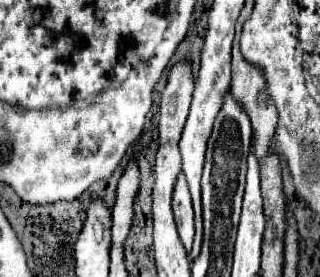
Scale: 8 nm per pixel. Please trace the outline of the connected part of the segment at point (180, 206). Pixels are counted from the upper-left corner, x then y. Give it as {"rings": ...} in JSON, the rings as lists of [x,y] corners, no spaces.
{"rings":[[[181,173],[175,191],[173,191],[173,213],[175,213],[175,223],[179,229],[179,237],[185,245],[187,251],[191,251],[193,243],[193,207],[191,207],[191,197],[189,197],[189,187],[185,181],[185,175]]]}

